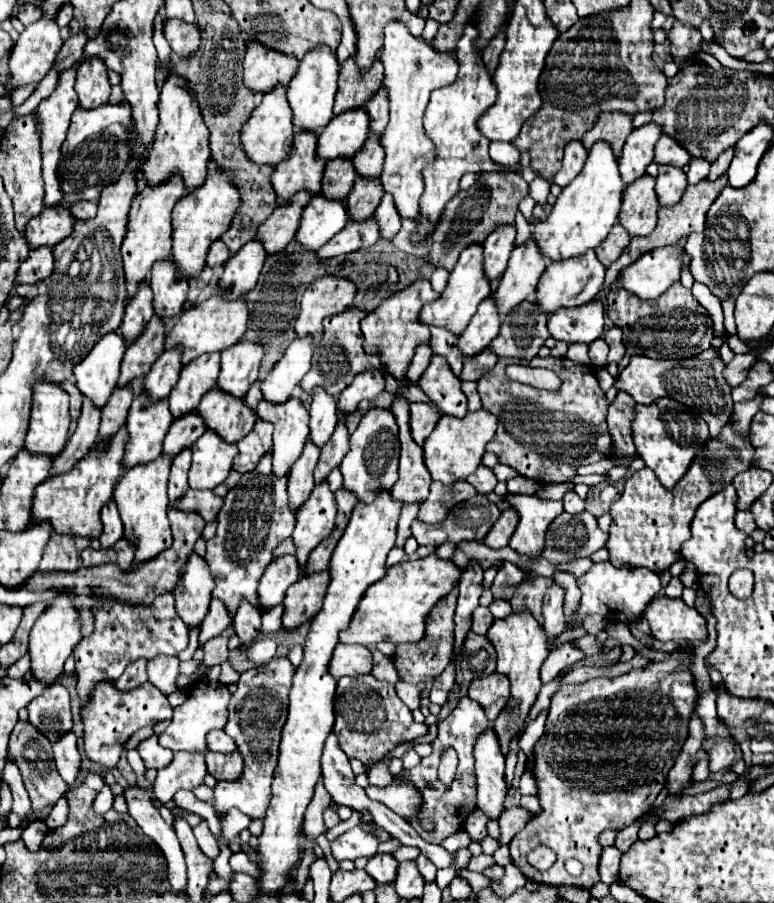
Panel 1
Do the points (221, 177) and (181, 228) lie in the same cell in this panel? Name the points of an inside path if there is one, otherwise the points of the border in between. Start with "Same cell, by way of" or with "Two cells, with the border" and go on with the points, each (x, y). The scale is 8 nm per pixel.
Same cell, by way of (187, 225)

